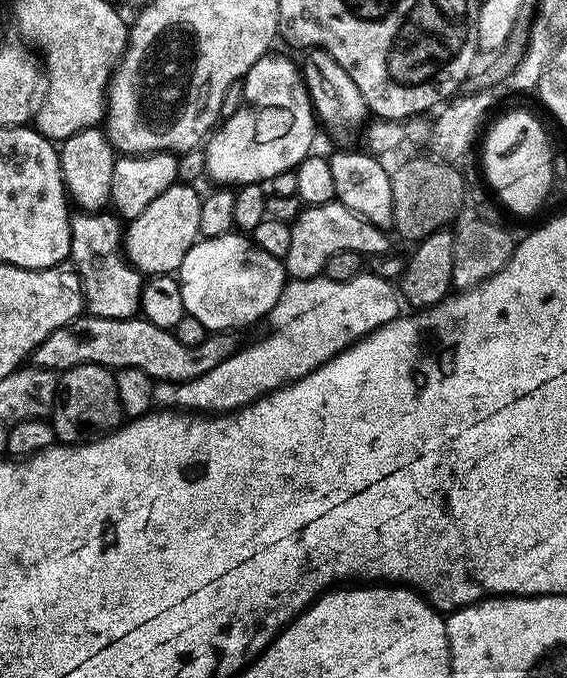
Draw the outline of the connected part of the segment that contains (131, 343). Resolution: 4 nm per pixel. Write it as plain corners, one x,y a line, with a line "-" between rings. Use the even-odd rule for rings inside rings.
81,314
66,326
54,330
46,342
33,350
30,360
35,367
51,368
57,374
79,364
102,364
113,370
138,367
158,382
180,383
209,373
232,356
240,347
237,336
230,330
215,332
197,346
186,346
171,329
154,326
143,318
111,320

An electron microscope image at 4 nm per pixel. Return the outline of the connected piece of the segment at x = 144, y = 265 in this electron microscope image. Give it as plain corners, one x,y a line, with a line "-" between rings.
177,182
165,193
154,198
138,218
127,221
122,232
122,248
129,264
145,275
171,275
177,273
182,259
199,239
200,212
203,197
196,186

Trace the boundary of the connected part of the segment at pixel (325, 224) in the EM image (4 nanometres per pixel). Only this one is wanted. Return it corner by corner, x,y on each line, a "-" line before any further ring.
339,202
304,206
300,215
291,221
291,226
290,250
282,259
285,273
293,280
313,280
321,275
327,259
339,251
358,251
368,258
376,258
389,251
389,233
385,229
366,222

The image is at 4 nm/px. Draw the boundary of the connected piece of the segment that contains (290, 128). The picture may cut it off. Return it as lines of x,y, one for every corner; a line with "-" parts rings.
266,55
258,62
254,62
252,69
244,75
242,87
244,87
244,105
211,133
204,148
207,179
217,180
216,184
220,186
271,182
276,175
296,169
313,151
312,143
316,140
318,117
316,109
312,107
312,99
308,96
304,77
298,71
297,61
295,64
288,56

